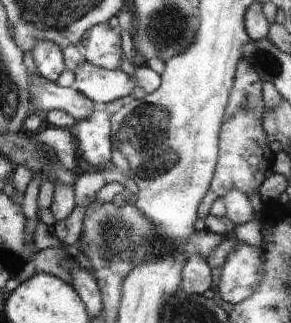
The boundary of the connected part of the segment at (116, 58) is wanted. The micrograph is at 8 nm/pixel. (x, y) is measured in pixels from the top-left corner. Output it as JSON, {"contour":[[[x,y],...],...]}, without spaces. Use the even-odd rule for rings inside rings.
{"contour":[[[96,25],[87,34],[87,44],[82,49],[85,61],[100,68],[121,70],[123,58],[122,39],[118,29]]]}

